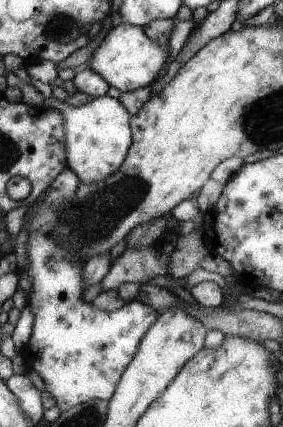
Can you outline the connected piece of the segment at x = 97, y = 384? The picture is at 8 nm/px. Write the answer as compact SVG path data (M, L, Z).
M66 166L45 188L42 200L27 206L24 215L27 240L25 250L25 274L30 279L30 299L27 301L33 316L30 339L21 352L27 369L35 370L44 383L44 390L55 400L55 406L60 411L68 410L86 400L108 400L116 388L118 379L126 365L132 360L144 333L156 320L158 313L147 304L138 300L128 301L124 306L111 312L100 310L92 303L82 299L83 285L82 264L75 256L61 247L48 231L54 228L58 221L61 207L68 204L78 188L79 178Z

